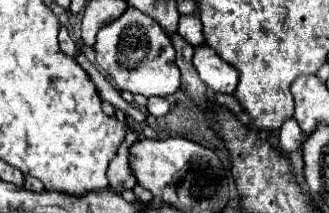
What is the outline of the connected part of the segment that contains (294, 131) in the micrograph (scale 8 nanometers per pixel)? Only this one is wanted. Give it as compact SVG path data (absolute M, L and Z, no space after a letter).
M287 119L279 131L279 145L285 153L289 151L295 151L301 147L301 141L303 141L303 133L301 133L301 127L295 123L295 119Z

